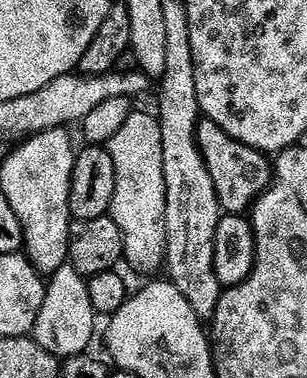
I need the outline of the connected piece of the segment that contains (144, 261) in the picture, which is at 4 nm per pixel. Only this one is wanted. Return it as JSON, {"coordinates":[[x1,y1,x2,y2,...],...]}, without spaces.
{"coordinates":[[133,112,122,124,114,140,107,144,110,160,114,160,114,200,110,217,124,234,124,262,132,265,140,274,152,274,164,266,166,256,166,232,164,217,166,216,166,175,162,173,162,128,159,117,155,113,140,114]]}

